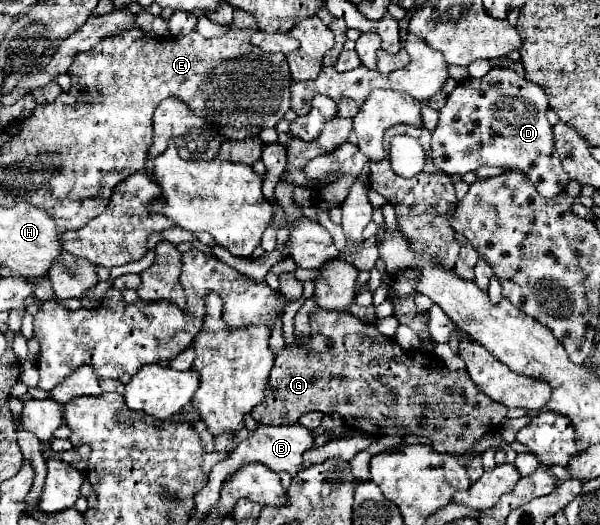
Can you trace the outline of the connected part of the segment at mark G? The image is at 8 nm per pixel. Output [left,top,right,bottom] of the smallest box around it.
[252,307,508,482]

